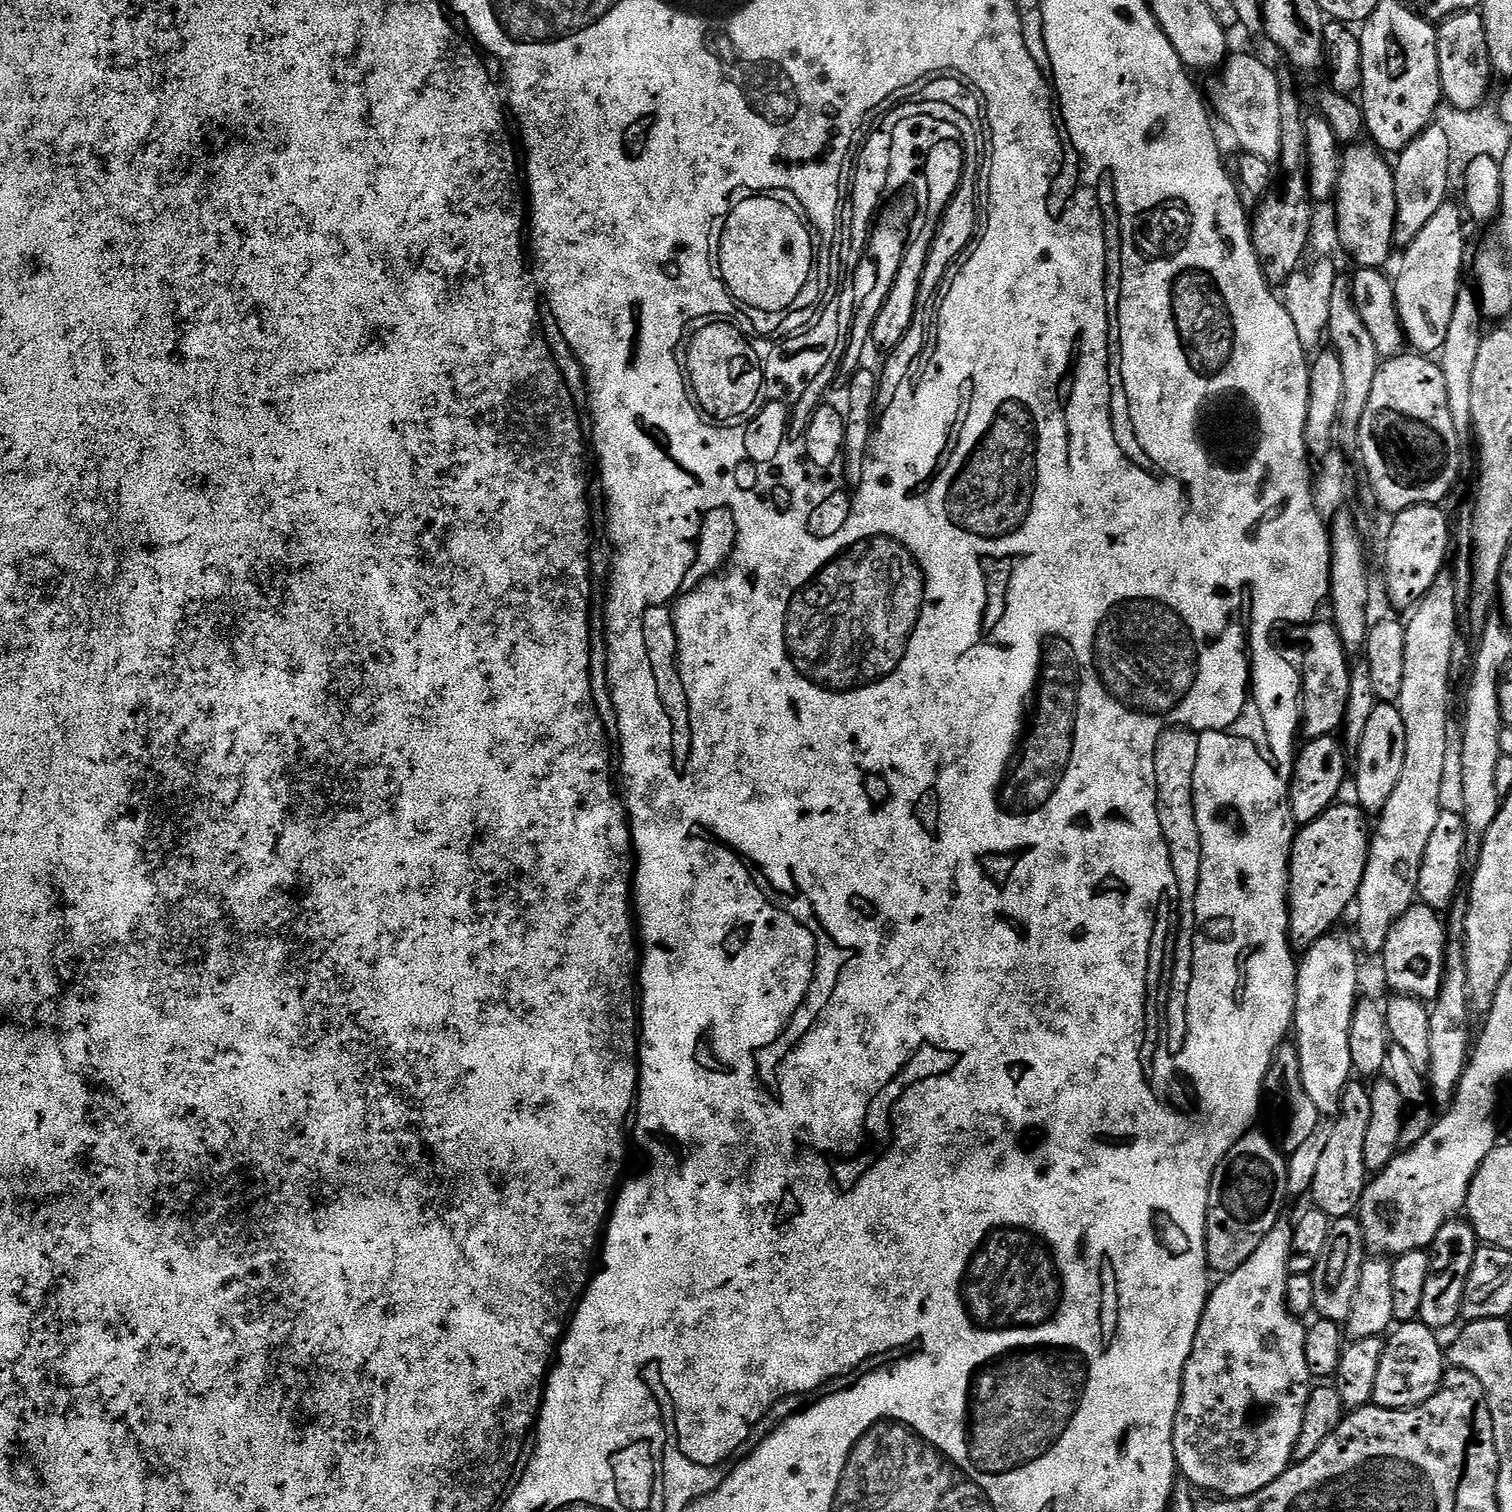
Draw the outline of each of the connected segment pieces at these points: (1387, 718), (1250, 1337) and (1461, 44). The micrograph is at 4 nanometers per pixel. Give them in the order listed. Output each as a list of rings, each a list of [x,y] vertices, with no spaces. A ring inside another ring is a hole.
[[[1377,703],[1370,722],[1366,722],[1366,734],[1362,734],[1360,749],[1354,754],[1354,776],[1356,772],[1355,803],[1365,813],[1379,814],[1390,802],[1394,786],[1402,774],[1402,762],[1406,758],[1406,726],[1396,704]]]
[[[1284,1222],[1274,1230],[1270,1230],[1270,1234],[1266,1234],[1266,1238],[1262,1238],[1262,1242],[1258,1242],[1258,1250],[1254,1250],[1254,1254],[1250,1254],[1250,1258],[1246,1262],[1242,1262],[1242,1266],[1238,1266],[1238,1270],[1227,1273],[1221,1279],[1224,1281],[1217,1288],[1215,1285],[1209,1291],[1206,1310],[1202,1314],[1202,1322],[1198,1326],[1198,1334],[1194,1338],[1194,1346],[1190,1350],[1190,1358],[1184,1367],[1184,1380],[1180,1384],[1180,1405],[1172,1435],[1179,1475],[1190,1481],[1193,1489],[1205,1488],[1206,1491],[1212,1492],[1208,1494],[1215,1494],[1217,1497],[1229,1500],[1240,1500],[1244,1496],[1249,1496],[1270,1486],[1270,1482],[1274,1482],[1294,1463],[1292,1459],[1294,1446],[1298,1442],[1298,1434],[1302,1430],[1302,1414],[1306,1414],[1306,1402],[1314,1387],[1314,1378],[1306,1366],[1305,1325],[1293,1316],[1286,1306],[1286,1286],[1290,1275],[1288,1262],[1292,1257],[1292,1224]]]
[[[1479,11],[1458,12],[1439,23],[1438,42],[1439,80],[1441,93],[1449,107],[1470,111],[1485,103],[1485,96],[1492,79],[1486,32]]]

